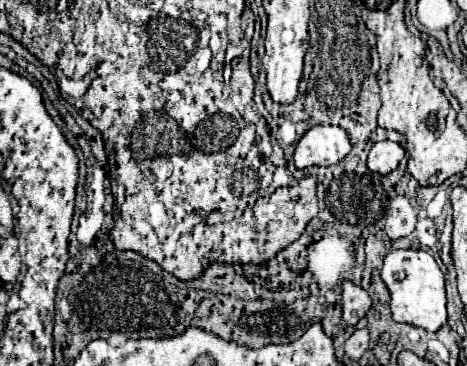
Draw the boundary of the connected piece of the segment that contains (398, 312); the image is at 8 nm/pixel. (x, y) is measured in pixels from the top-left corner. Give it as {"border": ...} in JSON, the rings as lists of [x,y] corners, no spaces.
{"border":[[[393,250],[385,256],[381,278],[391,292],[391,314],[395,322],[421,326],[437,332],[447,322],[445,310],[445,276],[433,256],[425,250]]]}

